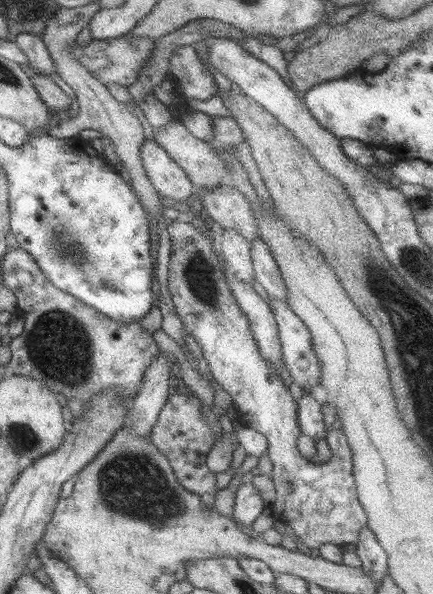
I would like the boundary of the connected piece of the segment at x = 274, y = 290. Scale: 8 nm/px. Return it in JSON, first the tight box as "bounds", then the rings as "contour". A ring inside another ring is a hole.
{"bounds":[250,237,286,301],"contour":[[[257,237],[250,246],[250,253],[257,282],[265,288],[269,297],[286,301],[286,286],[268,244]]]}

